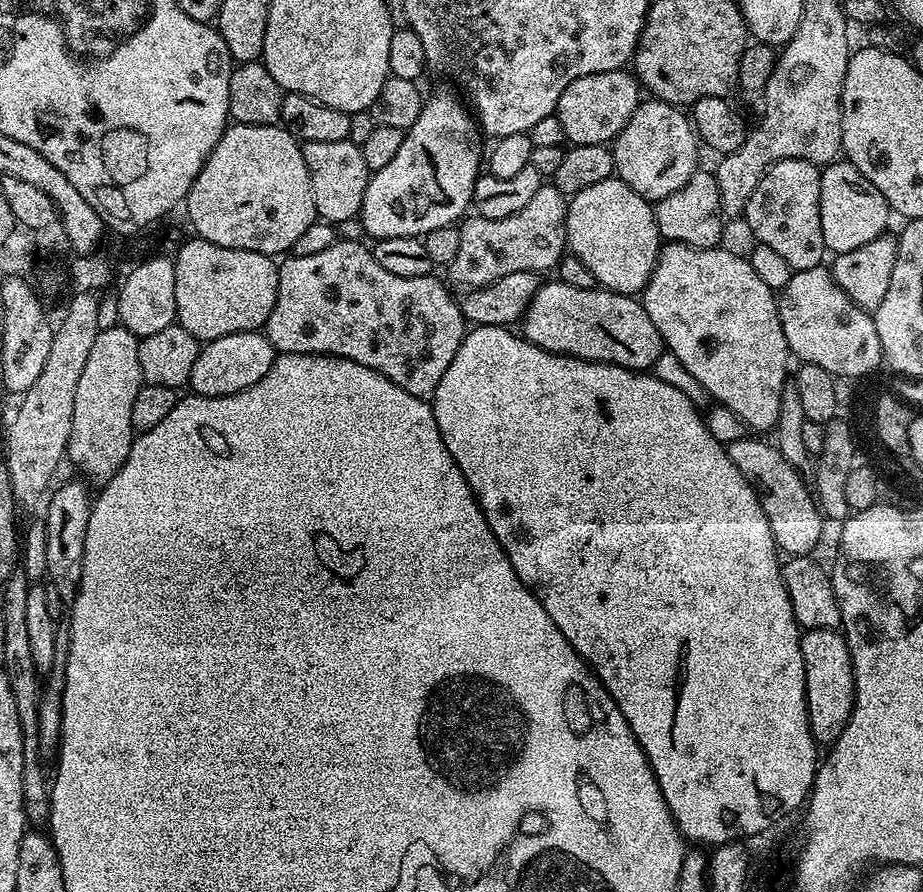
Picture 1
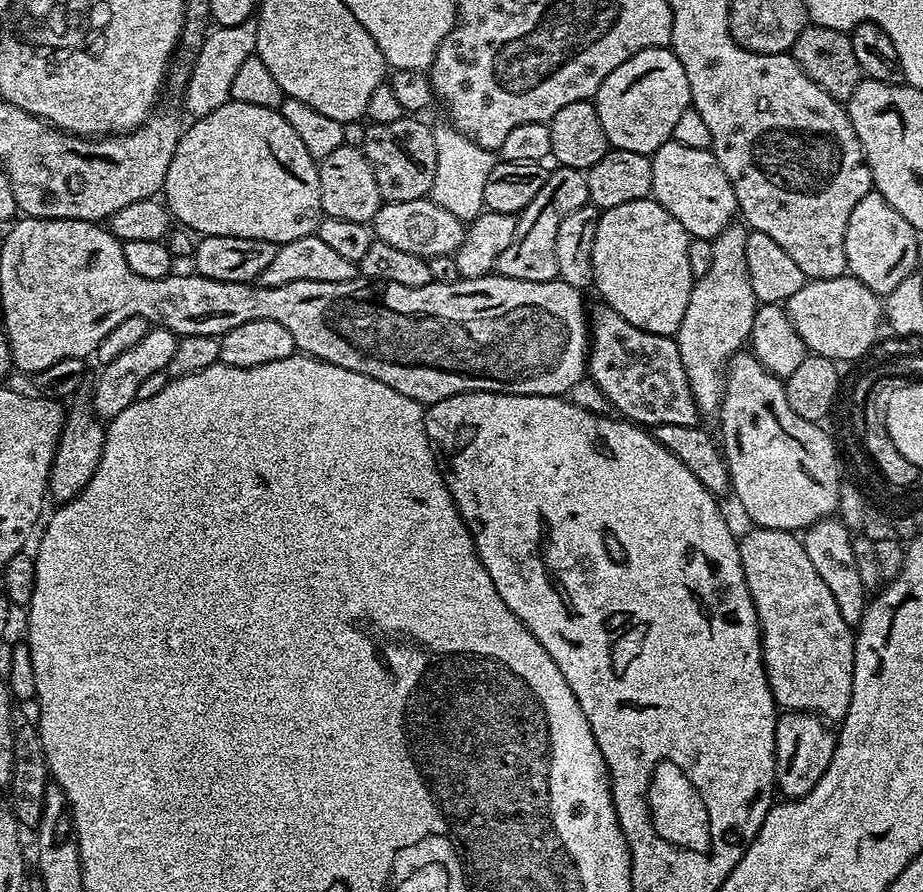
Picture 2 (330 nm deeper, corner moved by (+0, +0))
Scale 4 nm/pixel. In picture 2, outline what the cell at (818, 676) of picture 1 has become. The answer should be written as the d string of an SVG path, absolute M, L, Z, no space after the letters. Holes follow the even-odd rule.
M781 711L776 718L776 786L779 795L795 798L810 794L818 786L818 778L826 774L830 758L834 758L837 733L828 728L814 712Z

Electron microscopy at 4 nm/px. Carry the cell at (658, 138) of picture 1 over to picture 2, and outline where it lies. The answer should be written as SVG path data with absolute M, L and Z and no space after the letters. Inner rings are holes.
M671 139L653 152L651 199L657 200L697 240L715 240L722 230L737 219L738 209L730 178L718 166L718 158L709 149L695 149Z

